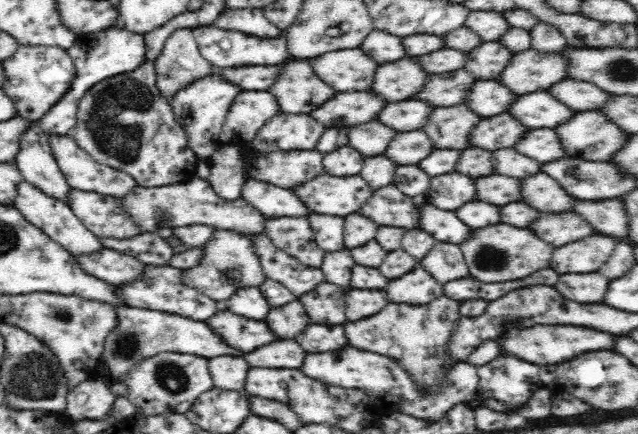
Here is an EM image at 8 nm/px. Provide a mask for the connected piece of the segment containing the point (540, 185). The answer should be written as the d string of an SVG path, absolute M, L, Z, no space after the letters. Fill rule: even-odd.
M538 172L534 176L528 176L522 184L522 200L540 212L568 212L576 199L568 194L564 187L560 186L552 176Z

